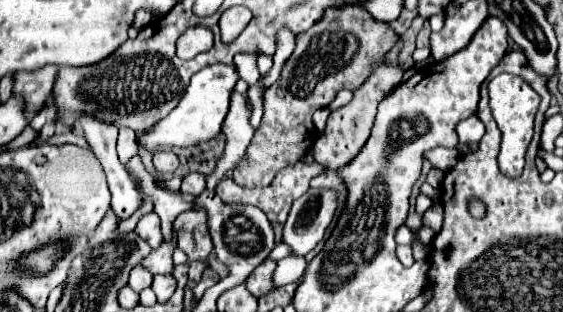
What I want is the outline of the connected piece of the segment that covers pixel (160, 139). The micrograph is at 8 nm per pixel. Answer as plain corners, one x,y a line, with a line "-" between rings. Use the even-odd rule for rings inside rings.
233,64
205,66
191,78
179,106
169,116
159,120
147,134
141,134
139,142
147,146
147,150
159,150
159,148
173,148
173,146
179,146
179,148
195,146
199,142
215,138
221,132
221,124
223,124
223,118
227,116
227,106
231,102
231,92
237,80
239,80
239,74

